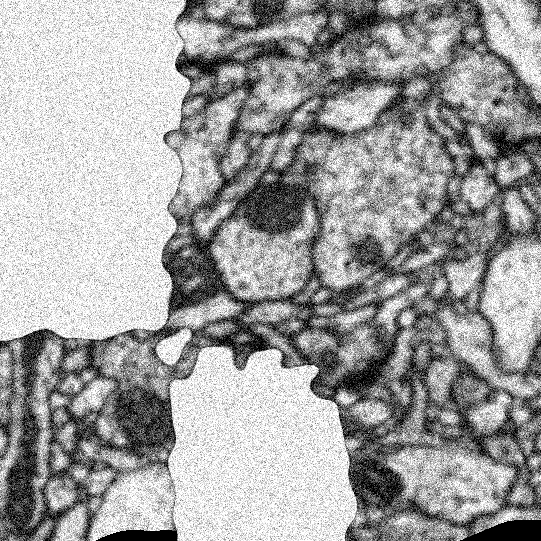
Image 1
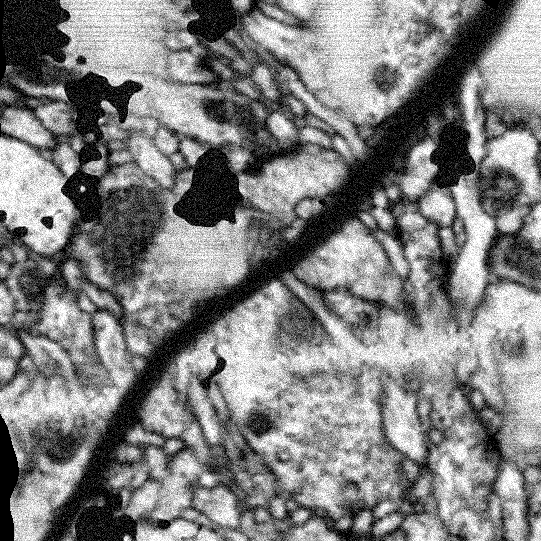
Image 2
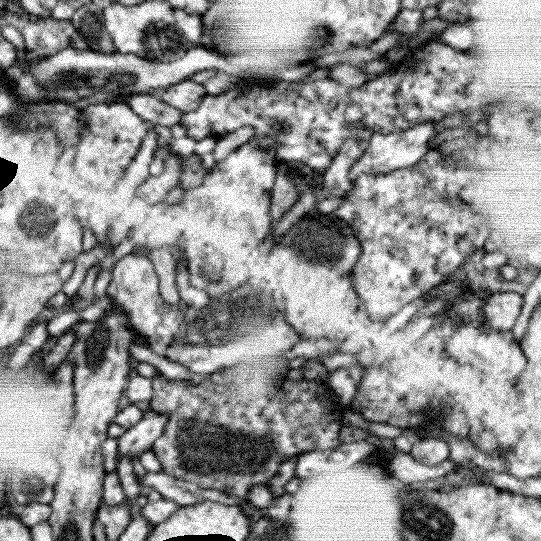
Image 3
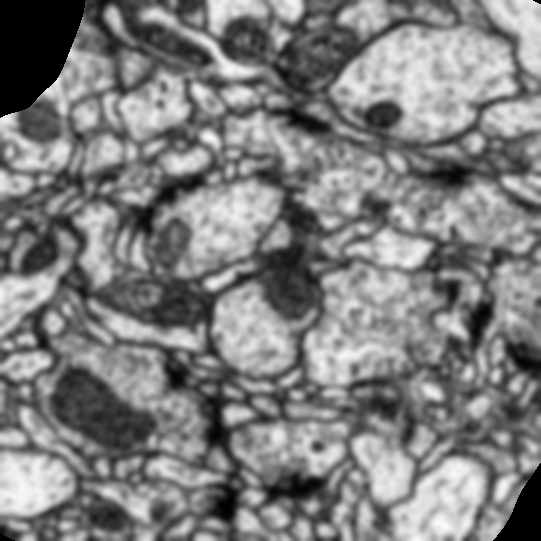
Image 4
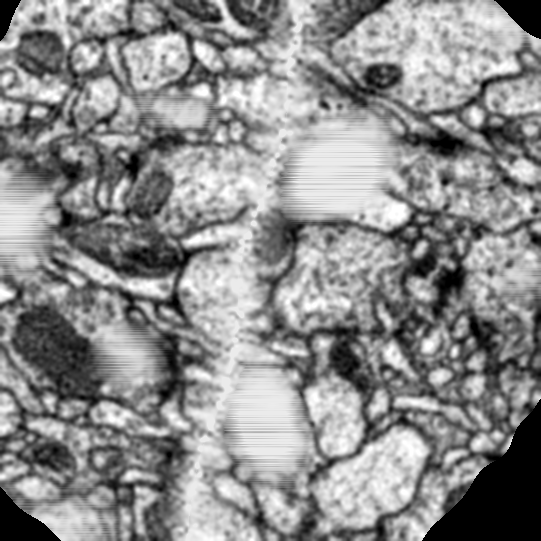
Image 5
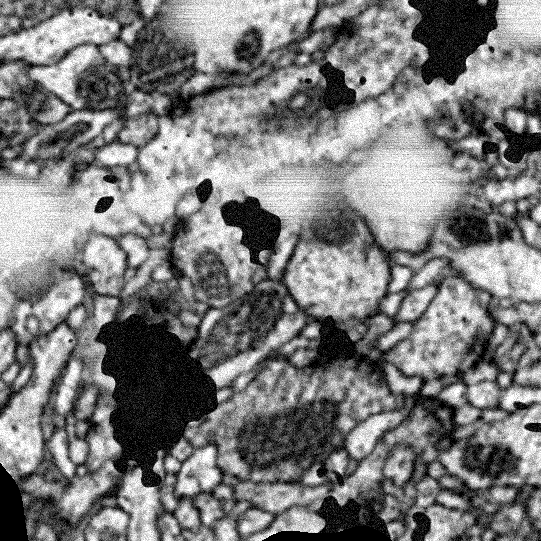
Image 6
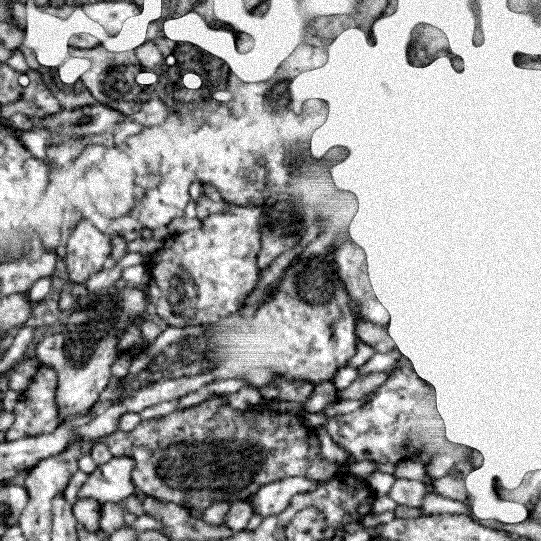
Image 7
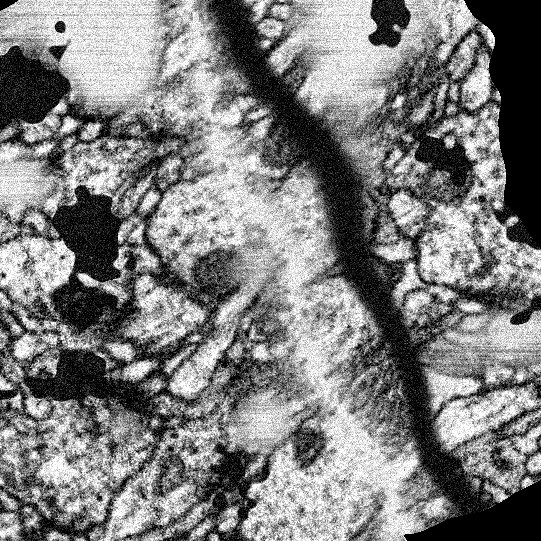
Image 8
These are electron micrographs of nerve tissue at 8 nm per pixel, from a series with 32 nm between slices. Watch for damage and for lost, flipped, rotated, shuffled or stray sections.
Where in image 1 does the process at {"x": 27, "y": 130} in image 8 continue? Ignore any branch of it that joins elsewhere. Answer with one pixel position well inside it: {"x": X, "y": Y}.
{"x": 370, "y": 413}

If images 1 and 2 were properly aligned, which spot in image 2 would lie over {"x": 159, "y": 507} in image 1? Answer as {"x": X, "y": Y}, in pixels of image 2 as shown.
{"x": 33, "y": 214}

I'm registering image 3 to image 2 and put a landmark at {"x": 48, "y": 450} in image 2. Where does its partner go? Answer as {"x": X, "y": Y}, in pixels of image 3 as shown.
{"x": 445, "y": 533}

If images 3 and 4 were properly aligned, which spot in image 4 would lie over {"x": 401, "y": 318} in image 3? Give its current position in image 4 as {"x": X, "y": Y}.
{"x": 327, "y": 395}

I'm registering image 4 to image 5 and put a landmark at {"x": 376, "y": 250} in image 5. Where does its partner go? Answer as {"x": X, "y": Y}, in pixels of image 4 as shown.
{"x": 398, "y": 290}

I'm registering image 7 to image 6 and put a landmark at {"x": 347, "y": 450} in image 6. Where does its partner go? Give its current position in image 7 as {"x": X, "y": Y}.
{"x": 257, "y": 501}

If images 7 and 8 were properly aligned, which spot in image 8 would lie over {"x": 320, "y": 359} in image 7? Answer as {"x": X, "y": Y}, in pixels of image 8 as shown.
{"x": 181, "y": 209}

